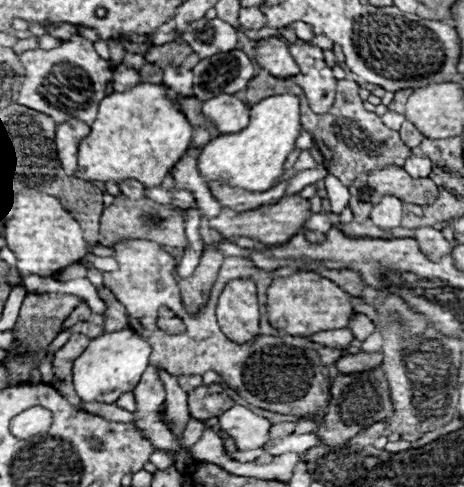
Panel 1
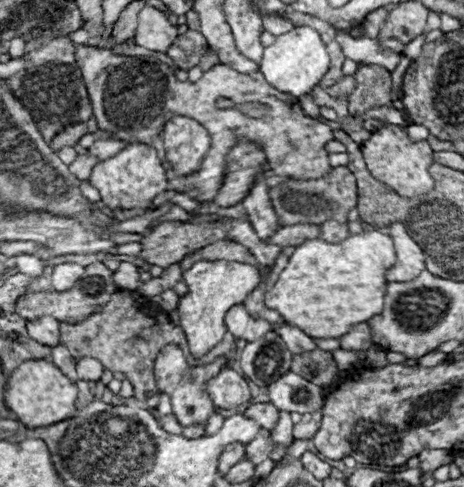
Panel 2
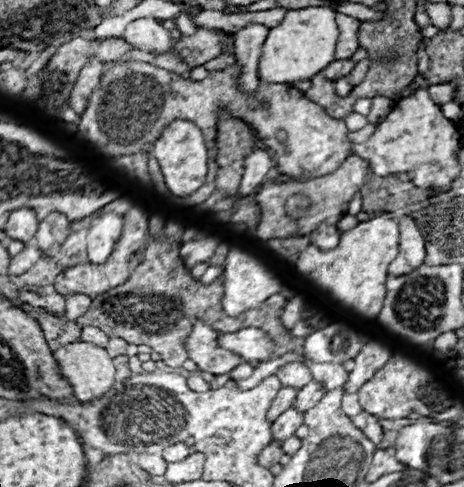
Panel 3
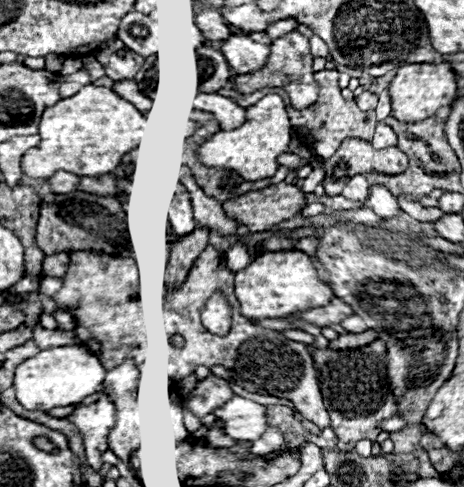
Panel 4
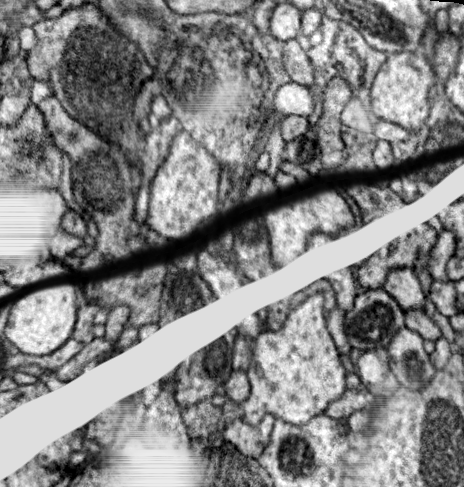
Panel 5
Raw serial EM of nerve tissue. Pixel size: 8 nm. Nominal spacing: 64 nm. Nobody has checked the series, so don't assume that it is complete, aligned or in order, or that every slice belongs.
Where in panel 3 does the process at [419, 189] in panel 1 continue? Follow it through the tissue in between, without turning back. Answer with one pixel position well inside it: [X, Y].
[94, 280]

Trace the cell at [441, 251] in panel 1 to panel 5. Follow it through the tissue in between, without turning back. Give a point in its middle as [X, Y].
[292, 97]

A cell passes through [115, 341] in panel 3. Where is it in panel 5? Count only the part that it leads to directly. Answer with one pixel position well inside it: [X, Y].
[382, 154]

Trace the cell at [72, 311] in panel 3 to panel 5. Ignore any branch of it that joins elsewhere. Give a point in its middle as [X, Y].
[353, 114]

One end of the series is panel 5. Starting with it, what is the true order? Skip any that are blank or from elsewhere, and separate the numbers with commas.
5, 4, 2, 1, 3

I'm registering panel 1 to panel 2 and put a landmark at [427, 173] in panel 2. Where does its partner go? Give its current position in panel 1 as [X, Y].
[22, 214]

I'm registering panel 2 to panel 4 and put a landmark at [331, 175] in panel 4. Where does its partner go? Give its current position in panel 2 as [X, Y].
[104, 284]

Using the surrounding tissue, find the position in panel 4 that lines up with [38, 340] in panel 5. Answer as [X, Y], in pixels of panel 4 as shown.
[27, 378]

